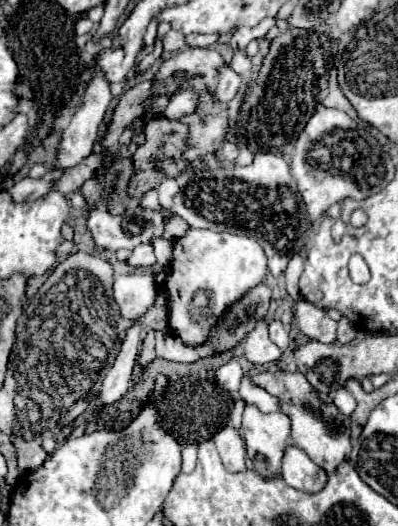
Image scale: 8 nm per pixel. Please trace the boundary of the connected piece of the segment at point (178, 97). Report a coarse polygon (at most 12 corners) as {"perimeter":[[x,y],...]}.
{"perimeter":[[175,93],[165,109],[167,119],[181,119],[199,109],[199,93]]}

